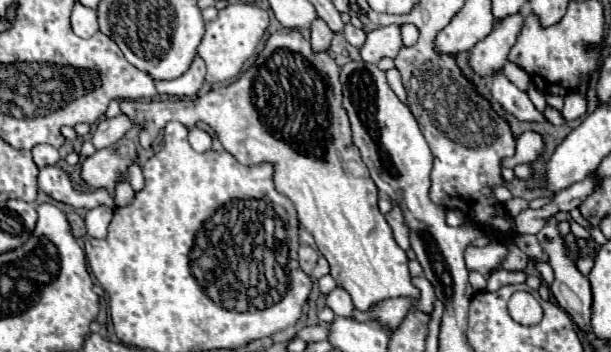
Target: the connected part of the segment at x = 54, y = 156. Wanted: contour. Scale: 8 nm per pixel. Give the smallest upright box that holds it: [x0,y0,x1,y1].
[32,144,60,168]

